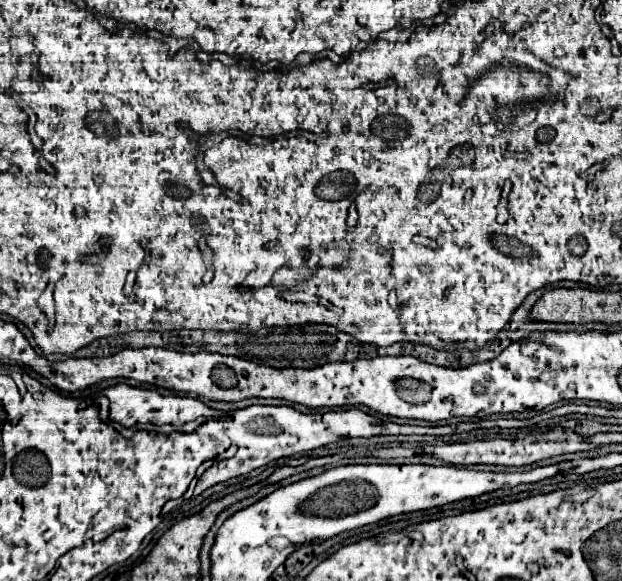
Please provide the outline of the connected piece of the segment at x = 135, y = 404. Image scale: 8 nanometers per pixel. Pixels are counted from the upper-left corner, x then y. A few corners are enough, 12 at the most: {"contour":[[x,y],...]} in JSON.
{"contour":[[118,383],[110,419],[180,427],[214,411],[194,397]]}

